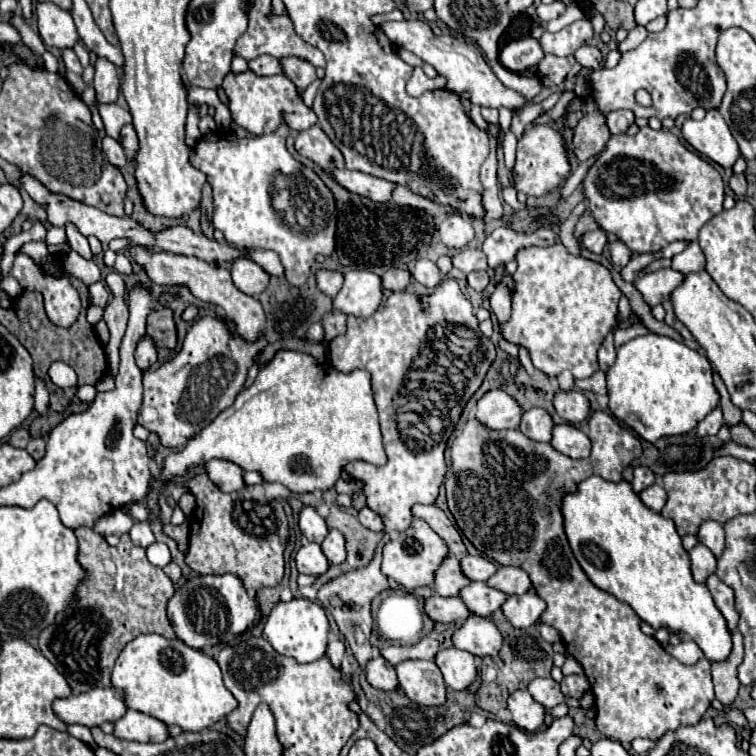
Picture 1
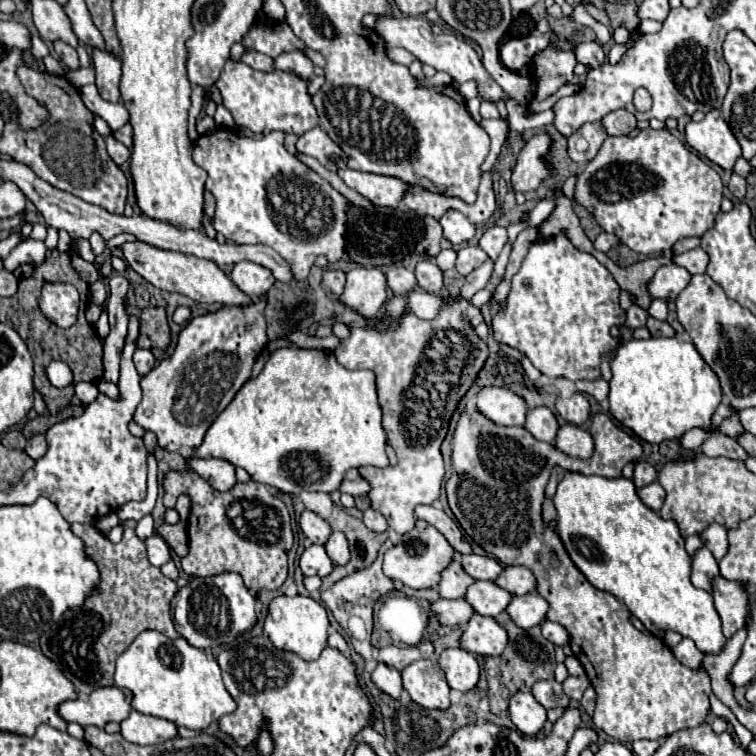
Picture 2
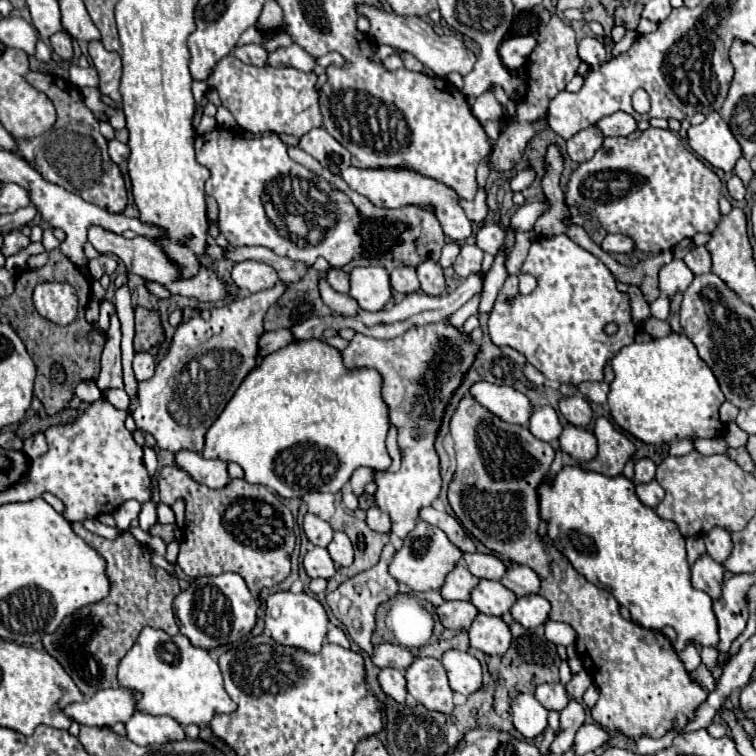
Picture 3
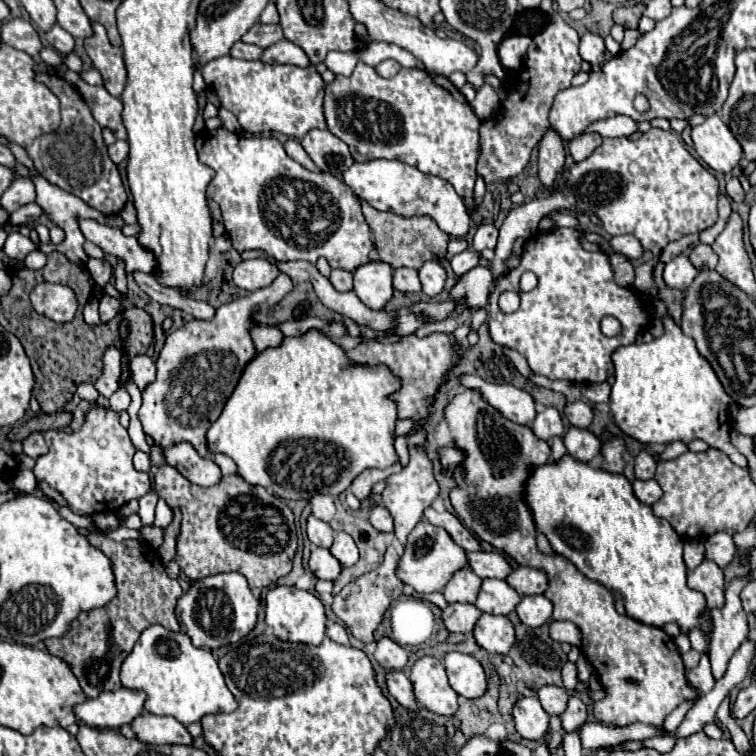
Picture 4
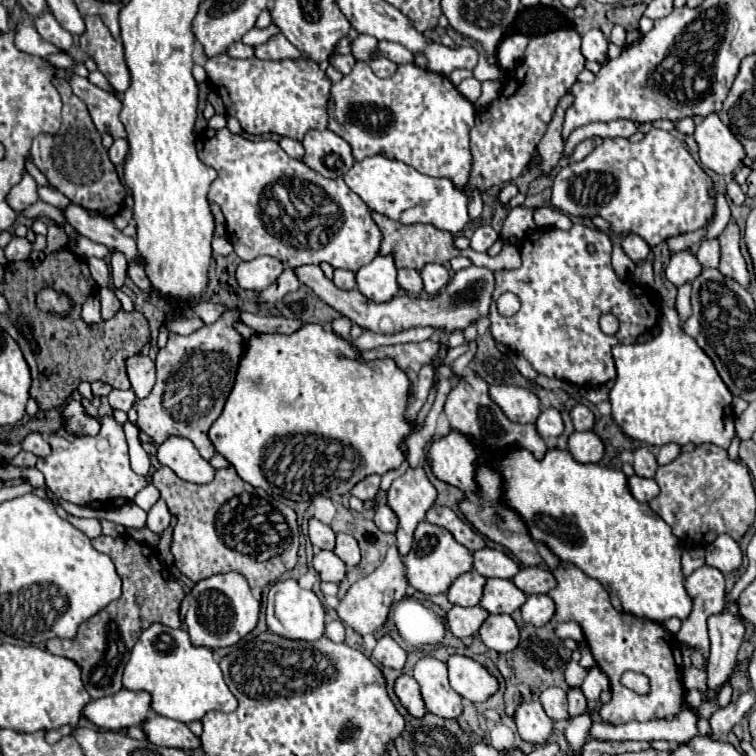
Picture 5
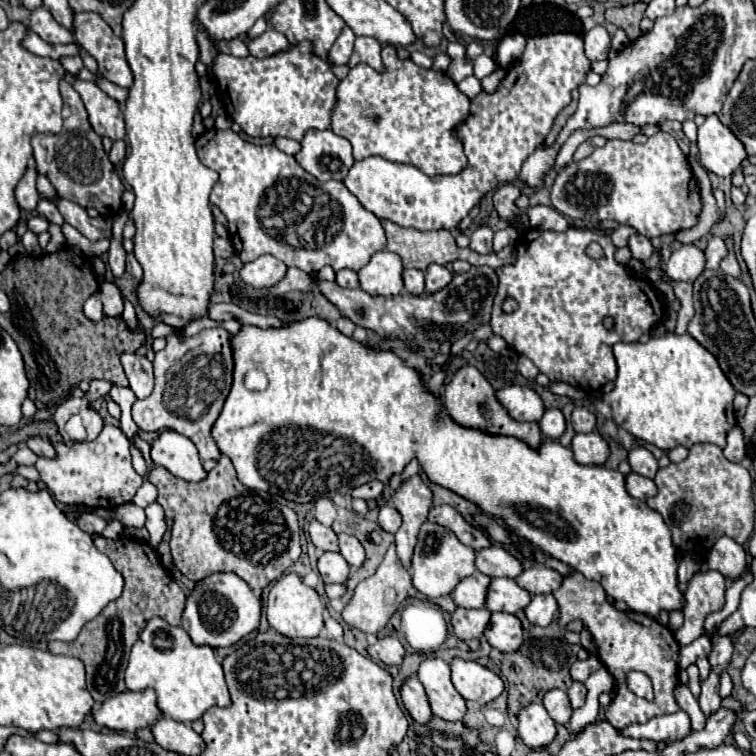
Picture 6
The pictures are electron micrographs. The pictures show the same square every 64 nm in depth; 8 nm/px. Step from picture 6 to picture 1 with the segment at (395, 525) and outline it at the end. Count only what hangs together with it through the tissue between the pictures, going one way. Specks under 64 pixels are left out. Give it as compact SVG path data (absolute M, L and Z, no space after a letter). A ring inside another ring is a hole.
M370 508L360 510L358 520L360 520L368 530L372 530L372 532L382 532L382 530L384 530L384 522L382 522L382 518L380 518L376 512L372 512Z

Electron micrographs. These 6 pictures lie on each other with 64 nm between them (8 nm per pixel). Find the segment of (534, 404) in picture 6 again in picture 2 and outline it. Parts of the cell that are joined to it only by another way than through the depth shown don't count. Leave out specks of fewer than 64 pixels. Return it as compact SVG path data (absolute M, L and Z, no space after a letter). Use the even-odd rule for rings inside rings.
M484 386L478 392L478 410L500 426L522 426L526 418L526 402L508 388Z

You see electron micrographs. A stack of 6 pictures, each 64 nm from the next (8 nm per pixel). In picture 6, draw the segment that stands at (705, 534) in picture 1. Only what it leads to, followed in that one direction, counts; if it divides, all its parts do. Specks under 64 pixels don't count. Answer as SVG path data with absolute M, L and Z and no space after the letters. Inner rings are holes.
M722 536L714 546L704 564L708 570L718 570L724 578L744 578L748 574L748 554L746 550L728 536Z

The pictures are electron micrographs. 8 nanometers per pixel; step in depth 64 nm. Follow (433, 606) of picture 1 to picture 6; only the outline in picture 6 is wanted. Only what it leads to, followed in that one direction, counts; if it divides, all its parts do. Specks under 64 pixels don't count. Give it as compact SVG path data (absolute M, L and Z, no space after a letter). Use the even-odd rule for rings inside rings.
M456 608L456 612L452 614L452 628L460 640L482 638L484 630L488 628L488 622L490 622L490 612L486 608L482 610Z

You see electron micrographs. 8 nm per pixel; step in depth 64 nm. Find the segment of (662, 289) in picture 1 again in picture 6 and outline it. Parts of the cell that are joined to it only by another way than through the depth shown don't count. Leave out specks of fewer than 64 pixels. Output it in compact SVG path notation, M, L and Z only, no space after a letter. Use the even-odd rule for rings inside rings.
M684 244L672 252L670 260L666 262L664 270L672 280L686 280L694 282L706 268L704 250L696 244Z

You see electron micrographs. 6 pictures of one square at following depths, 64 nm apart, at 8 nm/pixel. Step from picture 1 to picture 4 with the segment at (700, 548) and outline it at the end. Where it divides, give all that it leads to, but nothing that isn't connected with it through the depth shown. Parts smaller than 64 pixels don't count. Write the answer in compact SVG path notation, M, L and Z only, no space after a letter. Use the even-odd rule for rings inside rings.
M704 560L698 568L688 572L688 586L704 594L706 612L724 606L724 574L714 562Z

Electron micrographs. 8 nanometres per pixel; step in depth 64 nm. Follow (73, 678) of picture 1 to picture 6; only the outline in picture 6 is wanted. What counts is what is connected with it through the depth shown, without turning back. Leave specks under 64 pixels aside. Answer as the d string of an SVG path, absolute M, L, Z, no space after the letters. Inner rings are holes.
M94 536L94 544L100 552L104 552L114 568L124 576L124 592L118 600L110 602L94 620L90 620L74 642L50 642L48 650L52 654L64 654L80 658L86 666L86 682L92 698L102 704L108 698L126 692L124 670L128 664L130 648L146 626L146 620L160 616L168 620L172 626L180 626L180 618L184 612L186 596L180 586L164 572L162 562L156 550L148 542L140 542L134 538L118 538L108 540L102 536Z

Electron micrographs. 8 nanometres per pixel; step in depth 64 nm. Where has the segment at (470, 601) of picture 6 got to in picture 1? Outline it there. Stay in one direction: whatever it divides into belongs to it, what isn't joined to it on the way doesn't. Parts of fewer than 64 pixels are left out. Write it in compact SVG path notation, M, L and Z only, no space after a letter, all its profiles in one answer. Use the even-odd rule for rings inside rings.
M448 554L442 566L436 570L436 580L434 580L434 590L440 596L460 596L460 590L468 586L472 580L464 576L460 570L460 560L454 554Z

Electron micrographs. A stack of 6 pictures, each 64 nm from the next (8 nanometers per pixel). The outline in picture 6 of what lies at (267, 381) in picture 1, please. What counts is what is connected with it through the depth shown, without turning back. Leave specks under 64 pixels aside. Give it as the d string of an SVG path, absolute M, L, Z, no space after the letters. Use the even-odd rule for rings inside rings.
M304 318L300 322L290 322L290 324L284 324L280 328L258 328L258 326L242 326L238 334L232 336L230 340L230 346L232 346L232 354L234 354L234 382L232 382L232 388L230 388L230 394L224 402L224 408L212 428L212 436L220 448L222 454L226 454L232 464L236 466L236 472L238 472L238 478L244 486L252 488L252 490L260 490L262 486L262 480L266 480L272 488L276 488L280 492L282 498L286 500L292 500L292 502L300 502L300 504L306 504L306 502L312 502L314 498L318 496L328 496L332 498L334 494L350 494L354 488L366 484L366 482L372 482L372 480L380 480L382 484L388 482L388 478L396 476L396 474L402 474L404 466L416 458L422 466L422 470L426 472L428 480L442 486L442 488L448 488L452 492L456 492L458 496L470 500L472 504L476 504L484 514L500 520L504 526L508 526L516 536L520 536L522 540L526 542L532 542L536 548L540 548L544 554L568 564L570 568L578 570L580 574L584 574L588 580L594 580L594 582L600 582L604 590L608 590L608 596L612 596L614 600L624 600L628 604L630 610L634 612L642 612L642 614L648 614L652 618L658 616L660 610L674 610L674 608L682 608L684 604L684 596L682 592L678 590L678 580L676 580L676 568L678 568L678 552L674 550L672 546L672 534L670 534L670 528L666 526L666 522L660 518L658 512L650 510L644 502L640 502L638 498L632 498L626 488L624 488L624 476L618 472L618 470L610 470L610 468L604 468L604 466L582 466L574 460L574 454L570 448L562 446L560 442L556 440L542 440L542 444L532 450L524 440L518 440L518 438L512 438L512 436L492 436L492 434L486 434L482 430L476 430L476 428L466 428L466 426L460 426L456 424L448 412L444 412L442 408L442 402L436 394L428 392L428 388L424 386L422 382L422 376L418 370L406 366L406 362L394 354L392 350L382 350L382 348L372 348L372 346L366 346L362 342L356 342L354 338L348 338L344 336L338 328L330 326L328 322L324 322L324 318ZM252 368L260 368L266 372L268 376L268 388L264 392L250 392L244 388L244 374ZM282 428L314 428L316 434L292 434L288 430L280 432Z

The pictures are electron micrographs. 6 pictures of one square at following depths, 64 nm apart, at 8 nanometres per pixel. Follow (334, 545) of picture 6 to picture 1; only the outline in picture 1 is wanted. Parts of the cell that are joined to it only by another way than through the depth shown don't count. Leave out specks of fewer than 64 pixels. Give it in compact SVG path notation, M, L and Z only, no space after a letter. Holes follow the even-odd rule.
M304 506L298 518L298 526L302 530L302 534L310 540L310 542L322 542L328 534L328 526L326 520L312 508L312 506Z

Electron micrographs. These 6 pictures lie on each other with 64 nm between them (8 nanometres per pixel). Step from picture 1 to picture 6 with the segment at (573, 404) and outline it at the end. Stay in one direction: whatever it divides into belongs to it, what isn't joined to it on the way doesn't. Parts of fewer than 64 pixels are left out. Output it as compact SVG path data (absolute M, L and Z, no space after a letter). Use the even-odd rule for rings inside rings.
M576 406L574 412L572 412L572 426L578 434L588 434L588 432L594 432L596 430L596 416L582 408L582 406Z

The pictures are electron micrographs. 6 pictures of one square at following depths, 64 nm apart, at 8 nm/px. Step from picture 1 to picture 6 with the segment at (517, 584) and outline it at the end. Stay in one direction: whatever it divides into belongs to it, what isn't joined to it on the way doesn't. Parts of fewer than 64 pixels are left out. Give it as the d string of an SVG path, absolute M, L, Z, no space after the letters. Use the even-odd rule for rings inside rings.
M534 566L530 570L524 570L516 582L526 588L530 594L546 594L546 592L554 592L562 586L562 574L548 568L548 566Z

